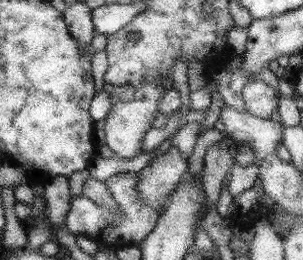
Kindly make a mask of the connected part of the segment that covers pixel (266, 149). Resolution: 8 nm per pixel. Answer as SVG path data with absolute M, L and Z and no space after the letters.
M224 104L220 108L218 119L224 125L224 132L232 140L246 142L254 148L256 154L253 163L256 166L264 156L274 154L276 146L281 144L282 123L252 116L248 112L238 112L238 110Z

